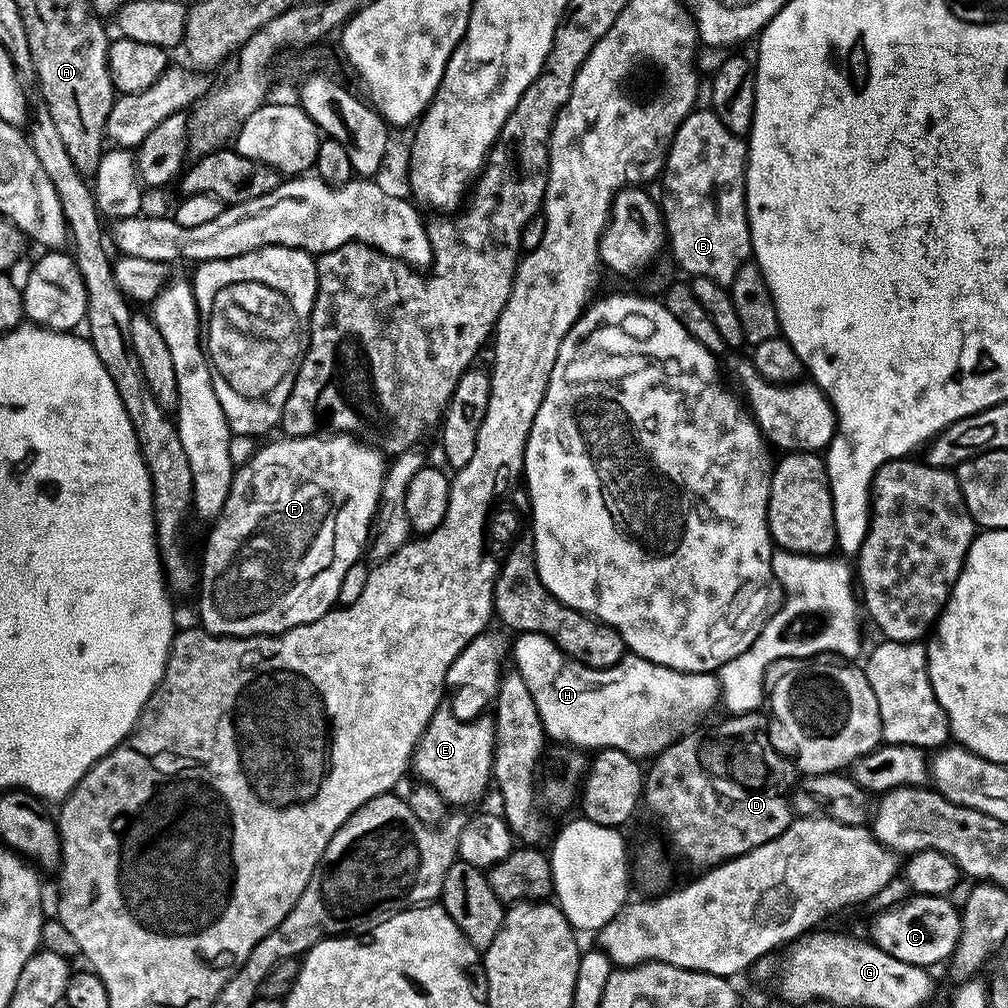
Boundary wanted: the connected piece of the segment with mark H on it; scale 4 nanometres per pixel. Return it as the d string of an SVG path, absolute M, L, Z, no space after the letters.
M521 632L510 650L514 671L522 674L534 706L538 706L544 735L549 741L559 742L581 750L617 748L637 758L655 758L663 748L669 748L678 735L676 724L684 724L695 716L704 716L720 704L722 685L719 675L710 672L683 672L650 662L641 656L626 654L609 668L591 668L565 656L549 636L537 632Z

